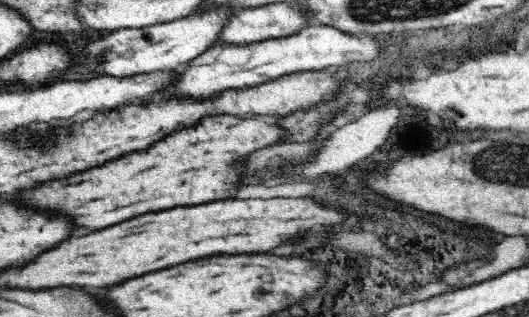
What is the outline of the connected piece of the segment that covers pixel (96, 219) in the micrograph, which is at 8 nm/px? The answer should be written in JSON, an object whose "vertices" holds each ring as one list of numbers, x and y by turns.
{"vertices":[[210,116,203,118,201,123,194,127,176,131,168,135,166,139,152,145,149,149,136,151,121,156,119,159,108,161,104,166,92,168,88,172,72,175,68,180,54,180,50,184,42,183,40,188,24,190,20,194,22,204,30,204,36,210,48,210,48,212,64,212,74,220,78,228,88,230,100,230,108,228,112,224,120,224,124,220,130,220,140,214,148,212,160,212,176,206,196,206,212,200,230,198,238,192,238,188,244,184,244,162,246,156,254,150,260,150,264,146,274,146,284,138,284,130,280,126,266,124,262,120,240,120,234,116]]}

